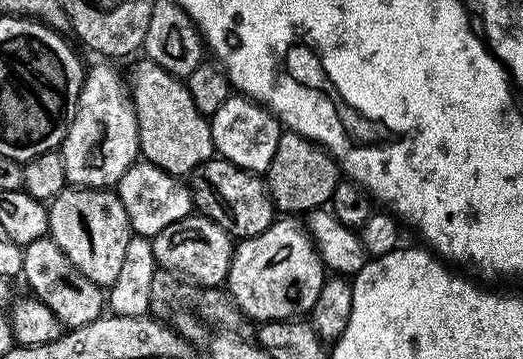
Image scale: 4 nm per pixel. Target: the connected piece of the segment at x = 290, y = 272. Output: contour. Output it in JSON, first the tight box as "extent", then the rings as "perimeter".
{"extent":[225,218,328,322],"perimeter":[[[278,218],[274,223],[268,226],[268,230],[264,230],[264,234],[256,234],[247,240],[239,240],[234,246],[234,257],[230,263],[230,269],[226,275],[225,289],[236,302],[239,310],[249,318],[252,322],[265,322],[268,320],[293,320],[295,318],[305,317],[312,310],[312,306],[316,306],[316,297],[319,296],[322,289],[322,283],[328,278],[327,269],[324,267],[322,259],[318,257],[318,251],[314,245],[314,241],[310,239],[309,232],[306,231],[303,221],[298,218]]]}

